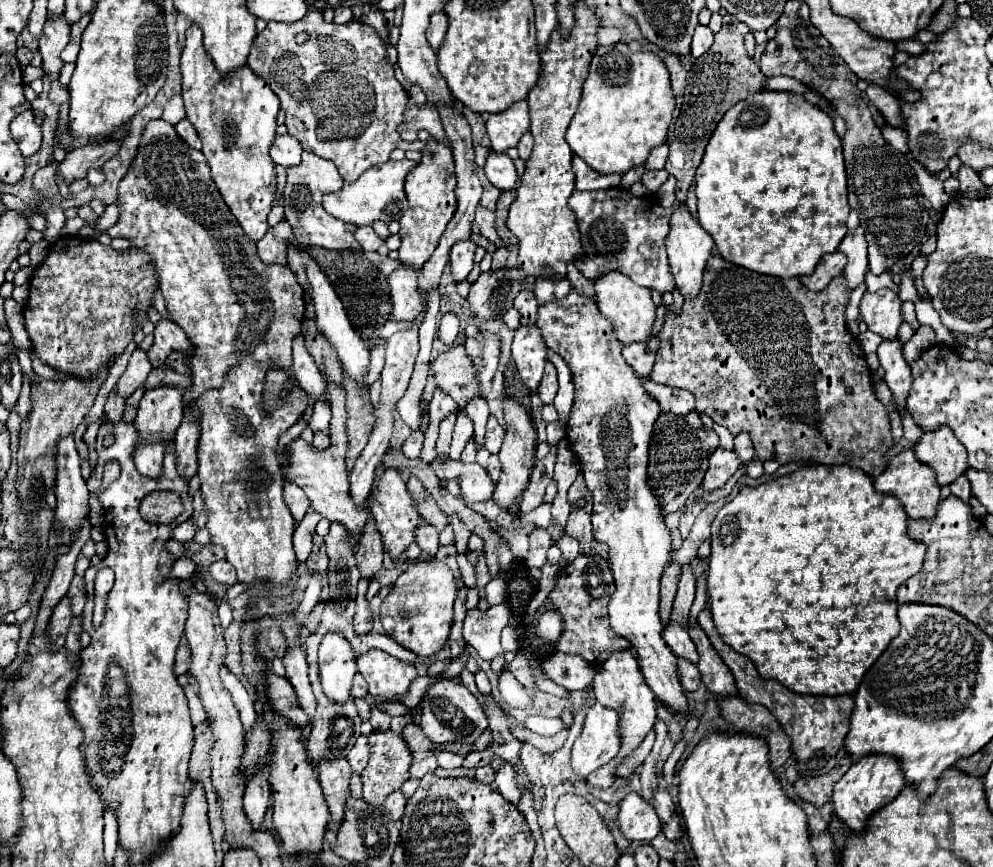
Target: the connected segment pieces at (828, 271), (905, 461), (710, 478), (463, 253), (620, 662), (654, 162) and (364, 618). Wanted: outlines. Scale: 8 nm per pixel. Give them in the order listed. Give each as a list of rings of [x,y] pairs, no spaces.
[[[841,251],[823,255],[823,259],[819,261],[815,273],[807,275],[807,277],[801,277],[801,281],[811,291],[823,291],[831,283],[833,277],[837,277],[837,275],[843,273],[845,265],[847,265],[847,257]]]
[[[911,449],[891,459],[889,467],[875,479],[875,489],[885,495],[895,495],[903,503],[911,519],[935,519],[937,515],[937,505],[941,501],[939,485],[935,483],[935,475],[931,475],[931,469],[923,467],[923,463],[919,463]]]
[[[717,447],[713,451],[713,455],[709,457],[709,469],[705,473],[705,481],[701,487],[707,491],[723,487],[727,483],[727,479],[739,469],[739,465],[741,465],[741,461],[735,451]]]
[[[467,239],[467,241],[457,241],[457,243],[451,247],[449,263],[451,263],[453,279],[455,279],[457,283],[465,281],[467,275],[471,273],[475,249],[477,249],[477,245],[475,245],[471,239]]]
[[[631,649],[627,651],[617,651],[611,655],[611,659],[607,659],[603,663],[603,669],[599,669],[595,673],[595,679],[593,679],[593,693],[595,693],[595,699],[599,703],[603,703],[605,707],[611,707],[615,711],[621,713],[621,737],[623,737],[623,745],[621,745],[621,751],[619,755],[607,763],[605,767],[593,771],[585,781],[593,787],[601,787],[601,789],[607,789],[611,787],[611,783],[615,781],[615,767],[619,765],[619,761],[623,761],[623,757],[627,757],[633,749],[639,747],[639,743],[645,739],[645,735],[649,733],[649,729],[653,727],[655,719],[657,719],[657,703],[651,695],[651,689],[647,687],[647,683],[643,683],[643,675],[639,671],[639,665],[637,665],[637,659],[633,655]]]
[[[659,145],[651,151],[649,159],[645,161],[645,167],[647,169],[663,169],[665,167],[665,161],[667,161],[667,155],[669,155],[669,147],[667,145]]]
[[[361,579],[359,581],[359,591],[357,591],[357,613],[355,613],[355,631],[357,633],[369,633],[373,629],[373,611],[369,607],[369,601],[365,599],[367,589],[369,589],[371,579]]]

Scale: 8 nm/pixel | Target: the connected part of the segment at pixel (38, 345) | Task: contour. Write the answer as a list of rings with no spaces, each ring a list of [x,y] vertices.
[[[63,237],[55,241],[43,265],[33,271],[29,281],[29,301],[23,307],[25,329],[37,357],[49,367],[81,379],[93,379],[103,363],[115,361],[129,341],[133,341],[133,333],[143,327],[149,305],[155,303],[153,295],[159,277],[151,263],[151,257],[141,249],[115,251],[111,245],[101,245],[97,239],[89,237]]]

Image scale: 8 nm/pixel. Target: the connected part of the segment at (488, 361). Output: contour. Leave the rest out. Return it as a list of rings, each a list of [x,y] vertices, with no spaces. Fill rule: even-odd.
[[[479,331],[479,337],[467,338],[464,345],[467,355],[475,363],[477,379],[479,379],[481,391],[485,395],[491,389],[491,381],[497,371],[497,363],[499,363],[499,355],[501,355],[501,337]]]

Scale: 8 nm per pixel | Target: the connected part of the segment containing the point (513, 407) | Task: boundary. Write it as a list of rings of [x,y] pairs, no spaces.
[[[505,395],[503,399],[503,413],[505,413],[505,421],[507,421],[507,435],[503,441],[503,447],[499,451],[499,459],[501,459],[501,477],[497,481],[493,499],[499,507],[509,507],[527,487],[529,483],[529,475],[535,463],[535,445],[537,445],[537,431],[533,427],[531,415],[527,413],[527,409],[519,403],[515,403],[509,395]]]

